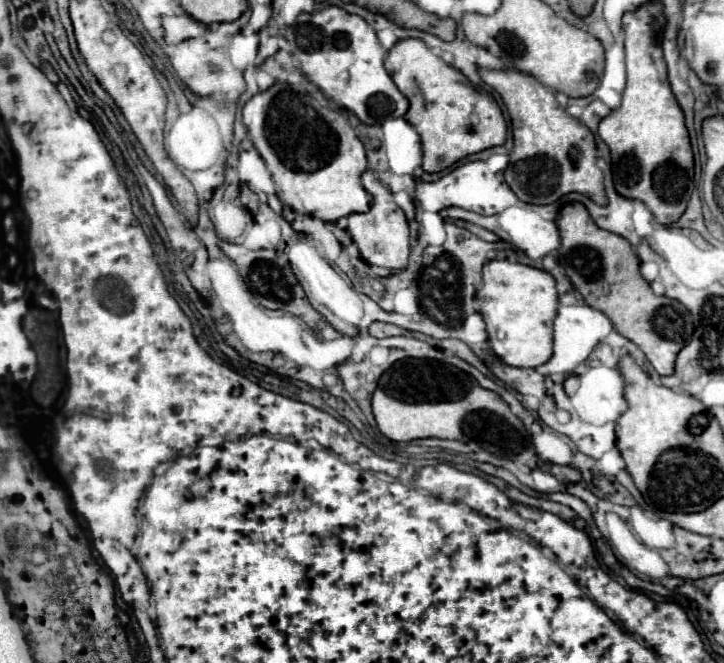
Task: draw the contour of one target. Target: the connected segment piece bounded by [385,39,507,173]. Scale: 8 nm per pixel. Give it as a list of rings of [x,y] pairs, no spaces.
[[[421,39],[399,41],[385,59],[397,89],[409,99],[405,119],[417,129],[423,145],[423,171],[437,173],[457,161],[505,143],[507,125],[495,99],[479,91],[463,73],[437,57]]]

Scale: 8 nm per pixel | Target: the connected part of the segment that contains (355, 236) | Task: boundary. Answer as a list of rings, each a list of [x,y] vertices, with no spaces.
[[[365,171],[361,177],[363,187],[373,195],[373,205],[367,213],[353,213],[347,217],[347,233],[357,243],[361,259],[369,265],[385,267],[391,271],[401,271],[407,267],[409,259],[409,227],[405,213],[393,201],[393,193],[373,175],[373,171]]]

